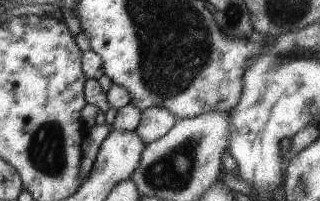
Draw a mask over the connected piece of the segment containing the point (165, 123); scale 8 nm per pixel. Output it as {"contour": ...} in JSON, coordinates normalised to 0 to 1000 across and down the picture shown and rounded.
{"contour":[[[472,527],[438,552],[438,597],[419,647],[453,721],[516,672],[553,597],[525,542]]]}

